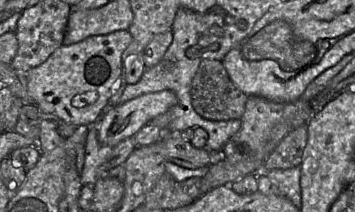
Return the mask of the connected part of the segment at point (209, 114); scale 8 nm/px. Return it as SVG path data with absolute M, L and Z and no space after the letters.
M202 60L191 82L193 109L204 119L241 119L248 95L231 81L220 60Z

